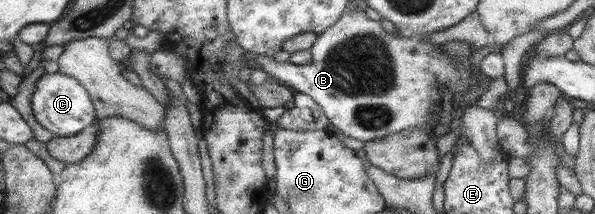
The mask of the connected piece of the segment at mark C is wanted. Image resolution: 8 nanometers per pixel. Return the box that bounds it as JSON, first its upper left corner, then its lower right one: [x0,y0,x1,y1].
[30,72,95,137]

